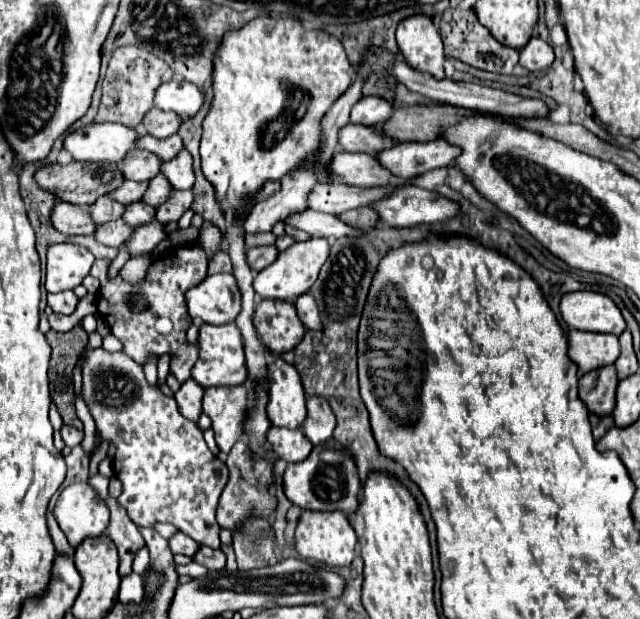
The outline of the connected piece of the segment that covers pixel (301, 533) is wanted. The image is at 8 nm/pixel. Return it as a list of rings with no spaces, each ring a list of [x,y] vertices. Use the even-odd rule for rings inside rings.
[[[302,511],[294,537],[296,551],[302,559],[312,559],[330,567],[348,567],[356,557],[356,533],[342,511]]]

